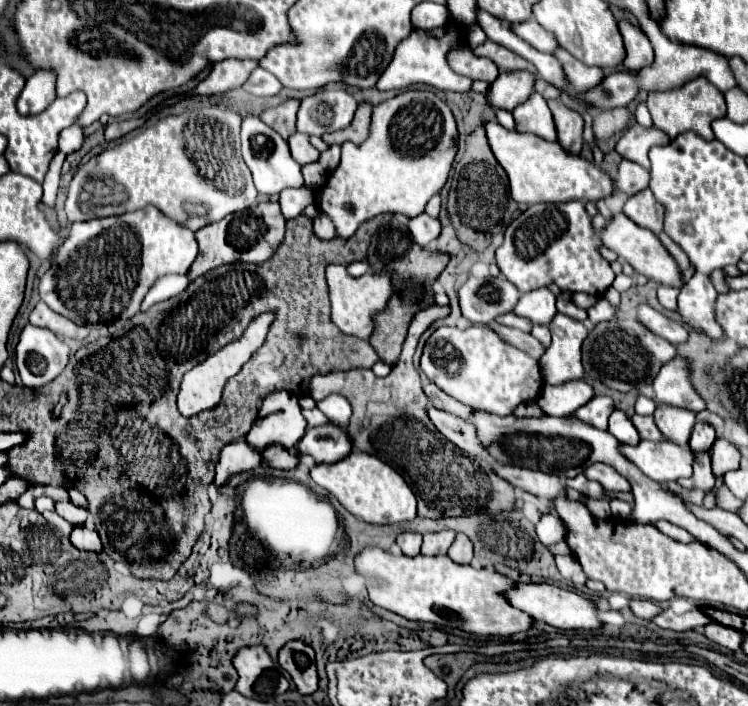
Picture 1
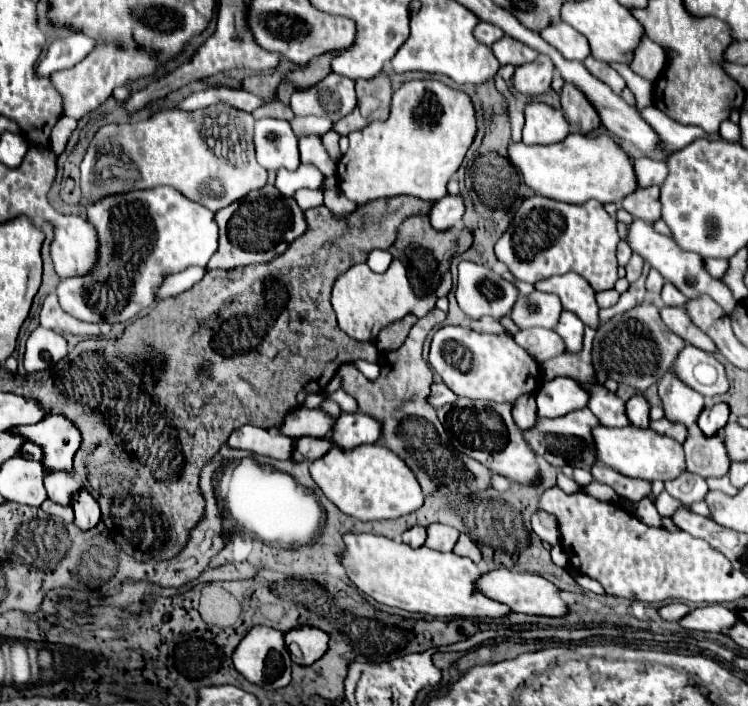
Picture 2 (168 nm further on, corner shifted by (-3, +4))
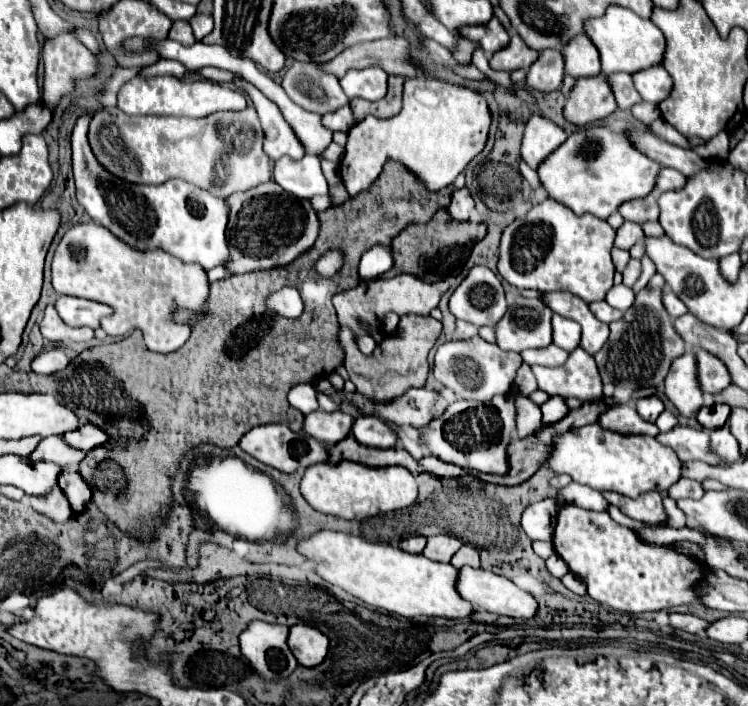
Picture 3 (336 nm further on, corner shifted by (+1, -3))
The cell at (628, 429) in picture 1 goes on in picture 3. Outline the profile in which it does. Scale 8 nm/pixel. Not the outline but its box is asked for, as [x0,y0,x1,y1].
[637,396,665,422]

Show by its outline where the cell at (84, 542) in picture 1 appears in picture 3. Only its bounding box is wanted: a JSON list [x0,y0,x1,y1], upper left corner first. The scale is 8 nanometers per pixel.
[57,472,91,512]

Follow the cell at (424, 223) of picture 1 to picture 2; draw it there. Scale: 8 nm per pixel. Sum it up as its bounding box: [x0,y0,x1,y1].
[429,195,463,231]

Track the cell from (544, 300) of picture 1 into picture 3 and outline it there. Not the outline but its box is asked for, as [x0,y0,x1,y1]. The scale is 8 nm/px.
[495,296,551,354]

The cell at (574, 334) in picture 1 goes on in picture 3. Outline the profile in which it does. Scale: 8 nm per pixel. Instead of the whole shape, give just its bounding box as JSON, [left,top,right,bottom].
[553,314,581,352]

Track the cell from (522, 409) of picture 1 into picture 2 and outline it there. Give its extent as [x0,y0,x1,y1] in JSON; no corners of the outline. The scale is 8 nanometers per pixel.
[429,383,457,407]

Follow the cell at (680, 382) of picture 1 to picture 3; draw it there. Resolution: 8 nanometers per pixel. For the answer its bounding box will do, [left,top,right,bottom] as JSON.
[697,350,731,394]

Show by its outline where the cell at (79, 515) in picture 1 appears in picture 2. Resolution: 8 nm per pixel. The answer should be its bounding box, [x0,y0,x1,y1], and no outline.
[45,473,81,505]

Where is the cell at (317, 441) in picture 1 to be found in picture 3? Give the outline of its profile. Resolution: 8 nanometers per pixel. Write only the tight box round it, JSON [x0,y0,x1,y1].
[351,416,397,448]

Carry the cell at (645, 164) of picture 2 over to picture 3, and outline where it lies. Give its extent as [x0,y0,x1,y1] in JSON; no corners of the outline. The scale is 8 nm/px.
[655,168,685,194]

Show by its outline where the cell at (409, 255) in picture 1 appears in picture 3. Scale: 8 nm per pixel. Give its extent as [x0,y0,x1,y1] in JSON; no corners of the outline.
[387,208,487,282]

